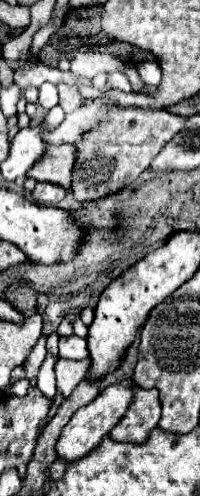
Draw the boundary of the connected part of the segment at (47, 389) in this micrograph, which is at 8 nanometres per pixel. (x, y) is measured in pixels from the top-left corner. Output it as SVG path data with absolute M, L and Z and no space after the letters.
M47 353L47 359L45 363L41 365L41 371L37 375L37 387L39 391L53 403L55 401L55 383L53 383L53 363L55 363L55 357Z

